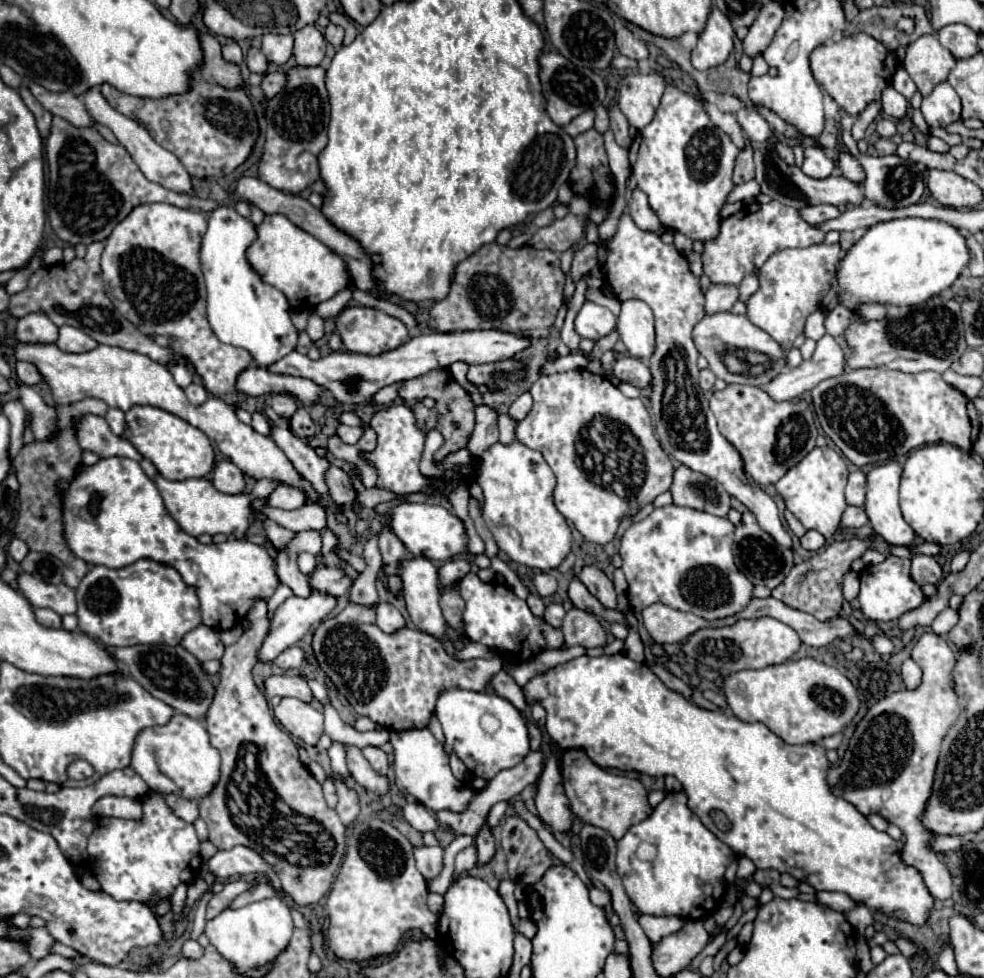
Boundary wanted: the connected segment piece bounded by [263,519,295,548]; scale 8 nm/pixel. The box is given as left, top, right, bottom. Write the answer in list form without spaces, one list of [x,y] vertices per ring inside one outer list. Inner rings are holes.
[[[263,520],[263,528],[265,528],[267,538],[273,542],[275,548],[283,548],[283,546],[289,544],[289,540],[295,536],[295,532],[291,532],[291,530],[279,526],[279,524],[273,522],[273,520]]]

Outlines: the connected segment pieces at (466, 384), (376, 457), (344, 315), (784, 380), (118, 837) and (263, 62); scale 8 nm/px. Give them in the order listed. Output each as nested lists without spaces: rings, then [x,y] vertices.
[[[453,362],[451,366],[449,366],[449,372],[451,372],[451,376],[455,378],[455,382],[459,382],[467,392],[469,392],[469,396],[473,398],[473,402],[475,404],[483,404],[483,398],[481,398],[481,394],[477,392],[477,388],[467,380],[467,364],[465,362]]]
[[[393,404],[385,410],[379,410],[371,418],[369,426],[377,434],[377,446],[373,452],[359,452],[359,456],[363,456],[377,470],[377,484],[375,486],[383,488],[391,494],[409,496],[409,494],[423,492],[429,496],[447,498],[459,484],[467,482],[467,476],[461,474],[457,468],[463,464],[471,464],[473,468],[477,466],[477,458],[469,452],[469,448],[459,448],[457,452],[451,452],[449,456],[445,456],[445,460],[435,462],[437,468],[445,470],[445,474],[437,482],[423,476],[419,472],[419,462],[421,462],[421,454],[423,454],[423,446],[425,446],[425,432],[421,432],[421,428],[417,428],[417,418],[413,416],[413,410],[405,404]]]
[[[365,306],[345,308],[337,316],[337,332],[341,334],[341,340],[347,350],[351,350],[355,354],[369,354],[369,356],[389,352],[389,350],[401,346],[409,338],[407,326],[401,320],[397,320],[381,310],[373,310],[373,308],[365,308]]]
[[[825,334],[817,340],[817,348],[811,360],[801,362],[797,368],[785,368],[773,382],[765,386],[769,396],[777,402],[793,400],[807,390],[813,390],[819,382],[841,376],[845,372],[845,352],[833,336]]]
[[[161,794],[143,796],[143,818],[121,820],[121,818],[99,818],[93,834],[89,836],[89,862],[93,874],[101,884],[101,890],[115,900],[137,900],[147,902],[155,894],[163,896],[163,902],[155,908],[157,914],[169,910],[165,896],[171,896],[175,886],[181,882],[193,882],[199,874],[199,838],[193,824],[177,818],[165,804]]]
[[[249,48],[245,62],[247,62],[247,68],[251,72],[257,72],[257,74],[265,74],[267,72],[267,58],[263,56],[263,52],[259,48]]]

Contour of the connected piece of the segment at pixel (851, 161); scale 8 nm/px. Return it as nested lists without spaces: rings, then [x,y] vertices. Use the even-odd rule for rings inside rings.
[[[839,152],[837,154],[837,168],[841,170],[841,174],[853,182],[863,182],[865,180],[865,172],[859,164],[859,160],[849,154],[849,152]]]

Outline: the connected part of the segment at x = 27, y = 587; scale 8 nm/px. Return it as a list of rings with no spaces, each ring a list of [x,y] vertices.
[[[19,574],[19,588],[23,596],[29,600],[33,608],[53,608],[59,616],[75,614],[77,602],[75,602],[75,590],[67,584],[49,584],[43,580],[37,580],[29,574]]]

